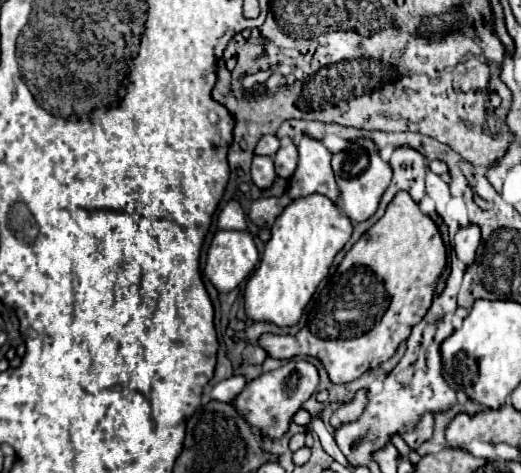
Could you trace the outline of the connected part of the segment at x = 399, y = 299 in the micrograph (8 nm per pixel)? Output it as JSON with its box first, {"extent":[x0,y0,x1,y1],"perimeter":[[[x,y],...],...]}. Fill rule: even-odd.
{"extent":[258,194,448,384],"perimeter":[[[396,194],[388,204],[384,216],[368,228],[366,234],[346,252],[344,260],[340,262],[336,274],[330,278],[328,286],[324,288],[324,300],[318,308],[318,314],[310,320],[310,330],[300,330],[296,336],[288,334],[262,334],[258,338],[258,346],[266,350],[270,358],[290,360],[294,356],[312,356],[322,362],[330,380],[334,384],[346,384],[360,378],[364,372],[378,368],[378,364],[392,358],[398,346],[408,338],[412,326],[416,326],[428,308],[432,306],[432,298],[436,294],[436,284],[446,270],[448,256],[442,234],[432,218],[424,216],[412,198],[404,194]]]}

